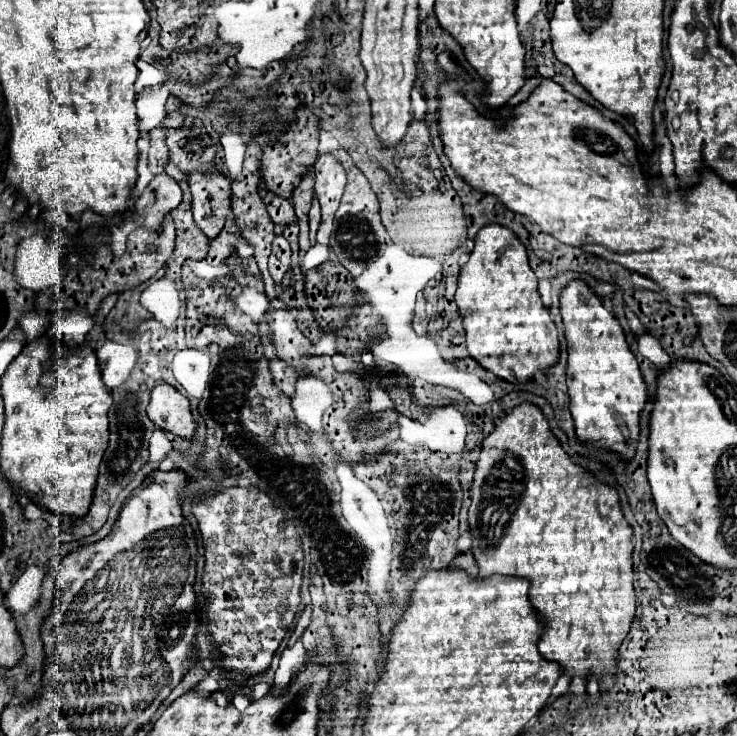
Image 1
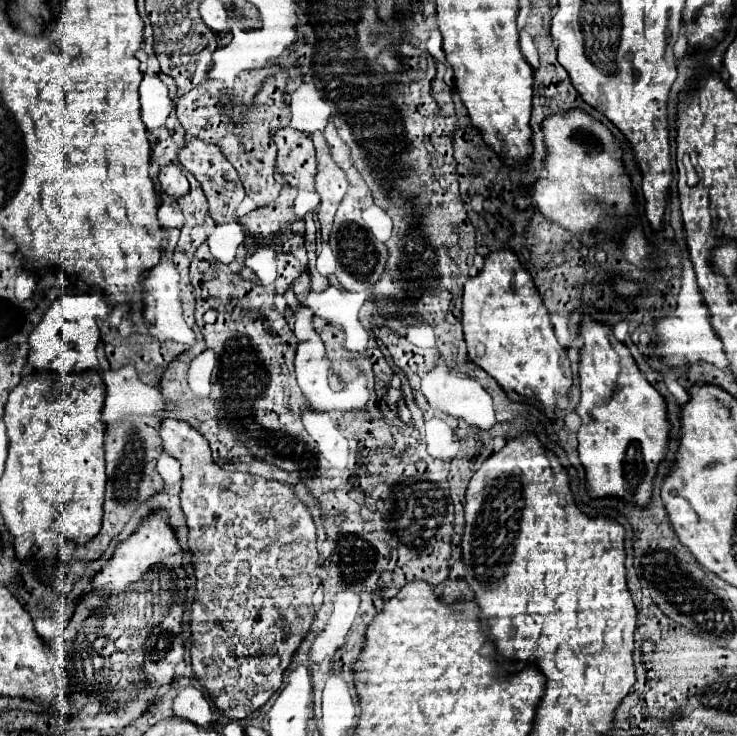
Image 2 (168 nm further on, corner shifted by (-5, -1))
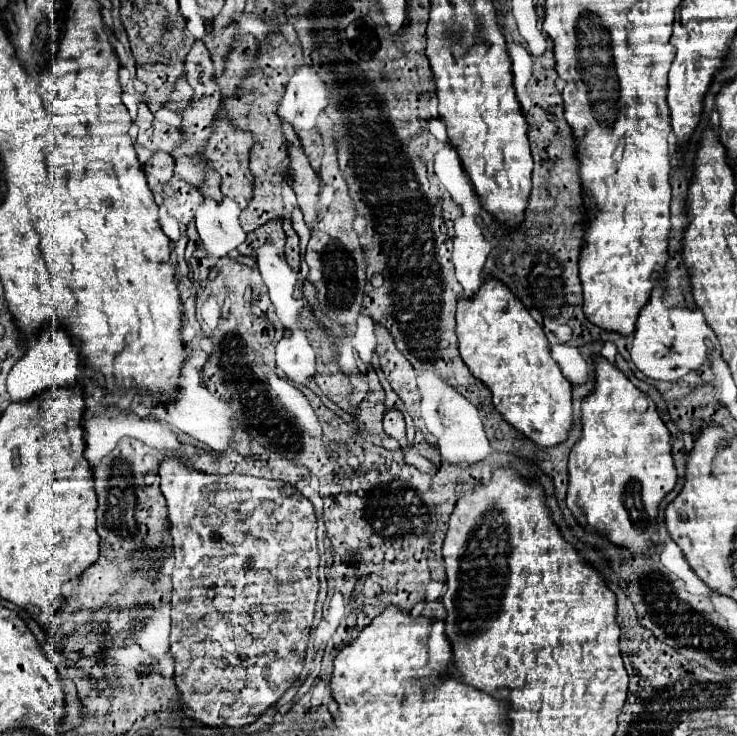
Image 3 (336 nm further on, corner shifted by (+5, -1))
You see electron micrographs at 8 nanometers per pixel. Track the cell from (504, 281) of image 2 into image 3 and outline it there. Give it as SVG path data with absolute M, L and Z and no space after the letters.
M495 279L481 285L473 299L457 305L457 337L463 363L493 395L503 419L539 447L555 447L569 437L573 427L571 387L551 359L549 343L523 303Z

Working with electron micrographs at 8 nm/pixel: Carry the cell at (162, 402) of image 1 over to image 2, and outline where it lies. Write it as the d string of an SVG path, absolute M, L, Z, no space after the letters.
M169 417L161 421L159 433L165 451L179 459L183 471L181 507L187 517L189 549L193 551L191 563L197 577L197 593L189 619L193 633L193 671L223 715L245 719L281 687L281 675L289 659L311 627L315 615L311 597L319 587L315 573L319 555L315 547L315 525L307 507L287 485L249 473L225 471L215 465L209 441L191 423Z

